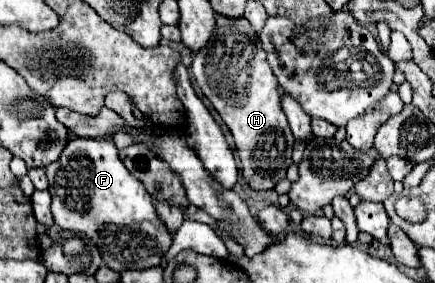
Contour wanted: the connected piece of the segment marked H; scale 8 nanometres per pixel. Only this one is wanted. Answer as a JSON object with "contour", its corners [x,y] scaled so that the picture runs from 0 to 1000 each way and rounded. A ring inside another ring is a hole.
{"contour":[[[499,57],[499,99],[494,99],[490,134],[480,141],[480,155],[467,177],[457,177],[444,198],[444,269],[448,269],[453,297],[462,304],[462,325],[480,346],[480,360],[494,375],[494,389],[503,396],[513,431],[526,445],[526,459],[540,488],[549,565],[554,565],[559,629],[568,636],[572,664],[628,671],[632,650],[655,629],[660,594],[674,572],[669,537],[674,537],[678,488],[674,488],[660,417],[646,389],[646,311],[637,297],[632,261],[623,254],[614,191],[591,134],[591,113],[572,92],[572,78],[563,64],[536,71],[536,64]]]}

